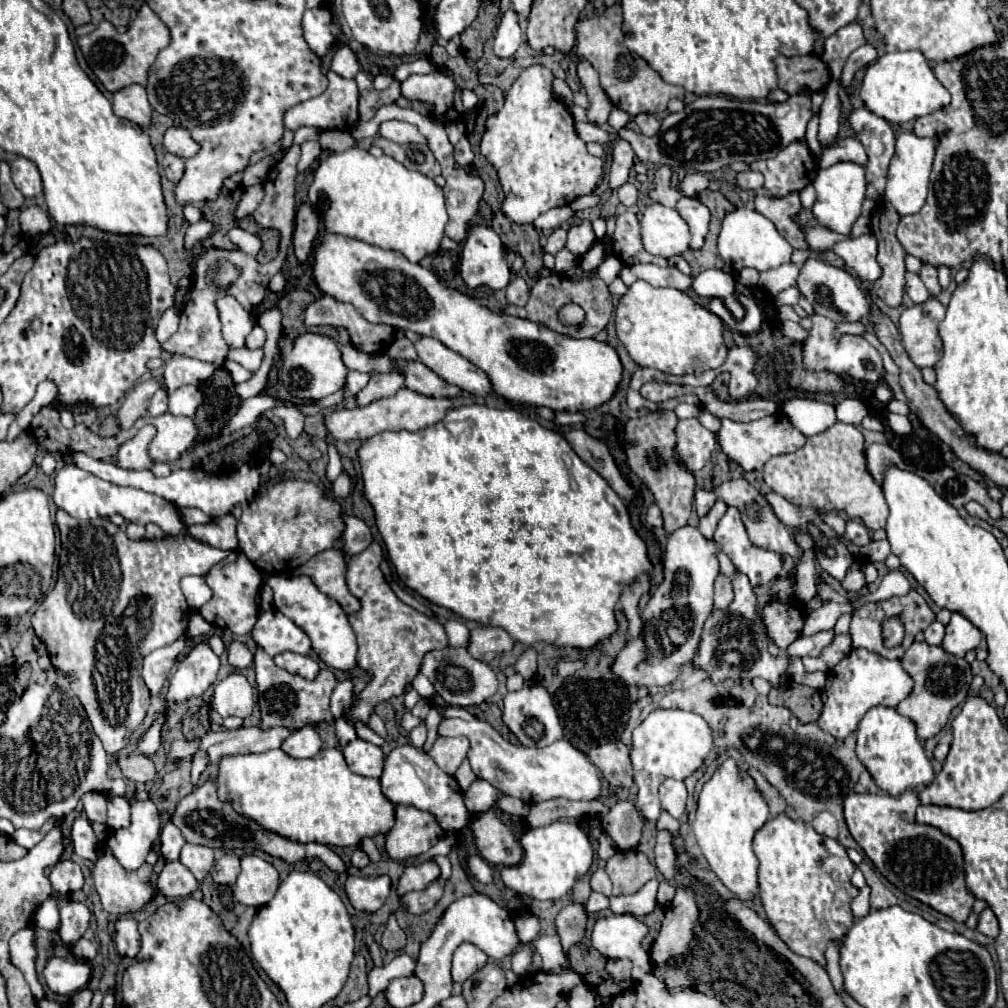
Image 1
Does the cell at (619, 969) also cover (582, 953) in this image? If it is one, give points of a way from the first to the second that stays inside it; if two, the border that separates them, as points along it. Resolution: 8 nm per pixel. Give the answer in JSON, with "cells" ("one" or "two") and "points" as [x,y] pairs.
{"cells":"two","points":[[607,959],[605,969],[606,972],[609,974],[609,977],[612,977],[617,983],[622,983],[627,979],[630,980]]}

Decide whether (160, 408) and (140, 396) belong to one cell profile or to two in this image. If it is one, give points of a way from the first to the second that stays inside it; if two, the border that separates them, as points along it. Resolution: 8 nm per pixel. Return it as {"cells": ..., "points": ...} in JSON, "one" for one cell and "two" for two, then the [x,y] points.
{"cells":"two","points":[[147,415],[150,400],[152,400],[154,394],[161,387]]}

